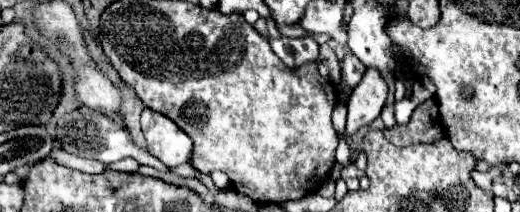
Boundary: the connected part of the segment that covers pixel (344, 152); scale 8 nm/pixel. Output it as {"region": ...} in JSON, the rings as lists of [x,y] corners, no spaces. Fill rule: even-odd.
{"region":[[[340,138],[339,145],[336,150],[336,162],[339,162],[339,164],[343,164],[343,166],[349,166],[351,165],[351,151],[349,148],[349,145],[345,143],[344,138]],[[341,158],[347,158],[347,160],[341,160]]]}

